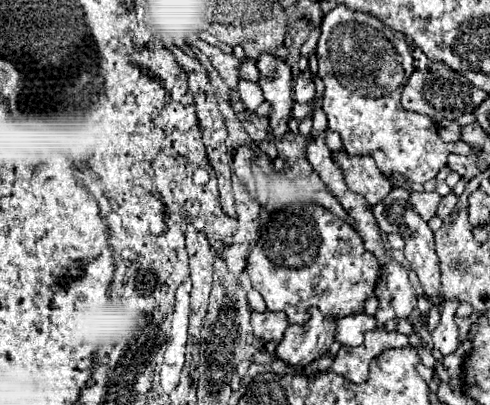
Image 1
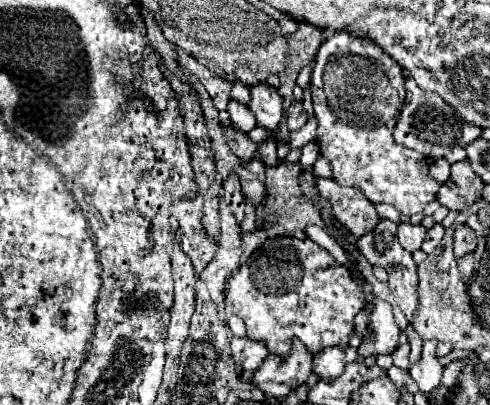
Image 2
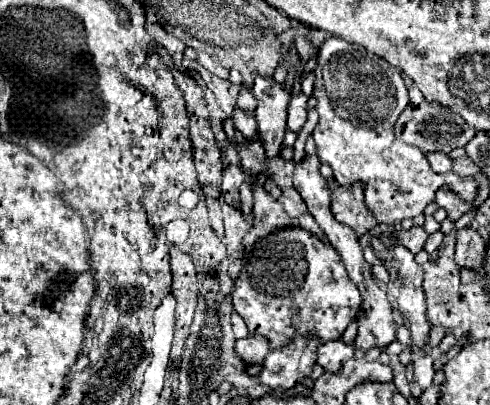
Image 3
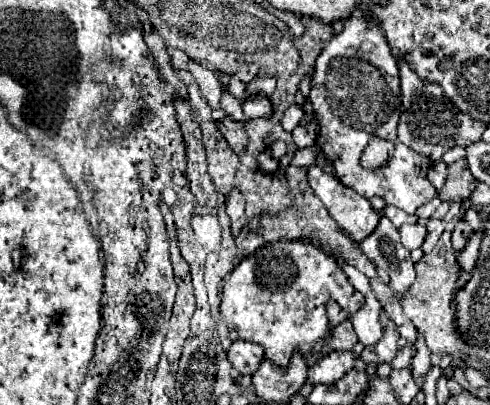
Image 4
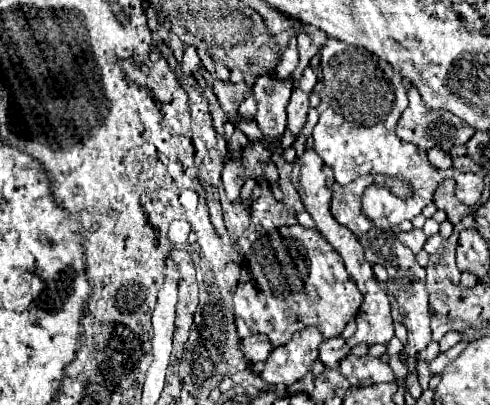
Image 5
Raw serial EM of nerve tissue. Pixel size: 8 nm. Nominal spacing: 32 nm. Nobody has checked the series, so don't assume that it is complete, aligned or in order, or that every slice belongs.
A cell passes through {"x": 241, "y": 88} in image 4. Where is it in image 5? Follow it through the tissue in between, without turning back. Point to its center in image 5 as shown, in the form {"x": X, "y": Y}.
{"x": 250, "y": 107}

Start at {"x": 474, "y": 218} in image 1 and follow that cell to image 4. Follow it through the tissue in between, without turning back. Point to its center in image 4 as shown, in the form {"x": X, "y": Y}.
{"x": 463, "y": 231}

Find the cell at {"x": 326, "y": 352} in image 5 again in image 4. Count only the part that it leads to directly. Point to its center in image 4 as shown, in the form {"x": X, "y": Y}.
{"x": 333, "y": 366}

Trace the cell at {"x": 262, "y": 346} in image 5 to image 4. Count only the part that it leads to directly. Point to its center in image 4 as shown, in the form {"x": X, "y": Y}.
{"x": 246, "y": 358}

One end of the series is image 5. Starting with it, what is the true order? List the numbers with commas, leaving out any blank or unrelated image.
5, 3, 1, 2, 4

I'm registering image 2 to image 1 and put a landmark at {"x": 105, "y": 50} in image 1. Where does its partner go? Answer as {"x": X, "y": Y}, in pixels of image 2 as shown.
{"x": 100, "y": 67}

